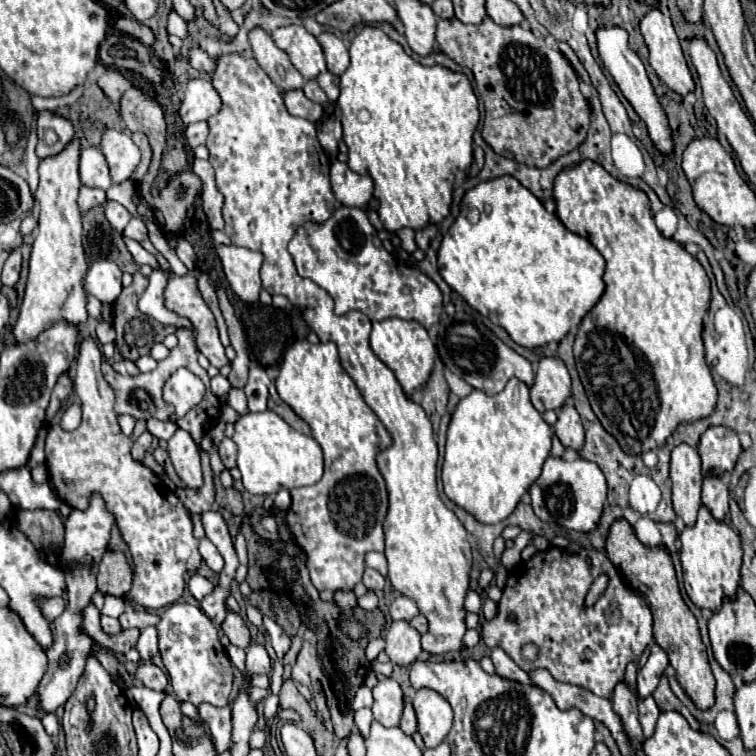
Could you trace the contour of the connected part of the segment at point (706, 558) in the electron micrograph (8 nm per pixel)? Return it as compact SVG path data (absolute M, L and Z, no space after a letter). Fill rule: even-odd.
M700 508L696 526L686 528L680 534L682 552L680 562L684 570L684 588L688 598L700 608L710 610L712 614L720 612L724 600L734 602L736 592L740 590L740 566L742 566L742 546L740 536L730 528L728 522L716 522L708 508Z

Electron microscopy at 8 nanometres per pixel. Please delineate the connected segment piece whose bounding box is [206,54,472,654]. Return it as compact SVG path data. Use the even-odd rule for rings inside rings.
M240 54L222 56L218 60L216 74L212 78L214 88L222 98L222 110L208 120L210 134L206 148L210 150L210 164L216 170L216 186L224 194L224 232L230 236L234 246L246 246L250 250L258 250L264 254L264 264L260 270L262 286L270 294L284 294L292 304L306 306L304 320L312 326L322 342L334 342L338 346L342 368L354 378L358 384L366 404L376 412L376 416L384 422L388 432L392 434L394 442L390 448L378 452L378 468L386 480L390 506L384 522L384 536L386 536L386 558L388 558L388 578L400 594L412 598L418 610L428 618L428 632L422 636L422 650L430 654L444 654L444 652L462 652L466 650L462 638L466 634L466 608L464 600L470 588L470 570L472 570L472 546L468 540L466 528L460 524L456 514L448 510L436 488L436 462L438 462L438 448L432 434L432 424L424 414L420 404L406 400L402 386L394 378L392 370L374 356L370 350L370 318L360 310L350 310L344 316L334 314L334 302L328 294L324 294L314 282L308 282L296 276L292 256L286 248L286 242L292 240L296 228L308 220L326 222L332 216L332 210L340 206L336 200L332 186L330 186L330 158L322 150L316 138L316 124L308 122L306 118L292 116L284 102L280 90L272 84L266 72L256 64L252 58L244 58Z

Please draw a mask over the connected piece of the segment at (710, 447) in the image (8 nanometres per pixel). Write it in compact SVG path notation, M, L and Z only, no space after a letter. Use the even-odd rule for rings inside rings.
M712 426L702 434L698 454L702 458L702 474L722 478L734 470L742 454L738 434L724 426Z

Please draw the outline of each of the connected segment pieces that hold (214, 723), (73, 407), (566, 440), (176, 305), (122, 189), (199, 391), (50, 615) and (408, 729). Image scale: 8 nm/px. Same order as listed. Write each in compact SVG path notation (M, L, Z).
M200 706L198 708L200 712L200 722L204 722L212 734L212 740L214 740L214 746L216 746L216 752L222 754L228 750L228 746L232 744L230 742L230 706L224 706L224 708L214 708L214 706Z
M72 402L72 404L66 408L66 412L64 412L64 416L62 416L60 426L62 426L64 430L74 430L74 428L78 428L78 426L80 426L80 420L82 420L80 404L78 404L78 402Z
M568 402L558 410L558 422L554 426L554 434L564 444L564 448L572 448L576 452L584 446L584 428L576 408Z
M166 274L168 288L166 288L166 306L180 316L186 316L196 328L198 350L210 360L212 366L222 368L228 364L224 356L224 346L220 344L216 320L206 302L200 298L196 280L192 274L178 278L176 274Z
M126 180L126 182L122 182L122 184L112 184L112 186L106 190L106 200L114 200L114 202L126 206L134 216L138 216L138 214L136 214L136 208L132 206L132 194L134 194L134 190L136 190L136 186L134 186L132 180Z
M178 370L178 376L172 376L176 382L166 382L163 388L163 399L166 404L174 406L172 420L182 418L192 406L196 406L204 396L204 384L198 376L194 376L188 370Z
M54 598L54 600L42 600L42 614L48 618L48 620L54 620L58 618L62 612L64 612L64 600L62 598Z
M406 696L406 706L404 706L404 714L402 714L402 720L400 720L400 728L404 734L412 736L416 730L418 730L418 722L416 722L416 714L414 714L414 708L412 708L412 702L410 698Z

